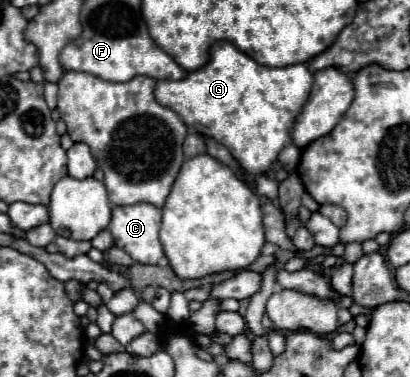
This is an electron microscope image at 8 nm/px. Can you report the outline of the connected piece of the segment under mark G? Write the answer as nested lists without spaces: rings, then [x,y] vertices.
[[[218,41],[210,51],[210,61],[180,81],[158,81],[156,99],[170,107],[180,119],[202,135],[210,135],[226,145],[232,157],[254,175],[270,171],[278,153],[292,143],[290,131],[312,87],[312,73],[304,63],[290,67],[258,65],[234,45]]]

